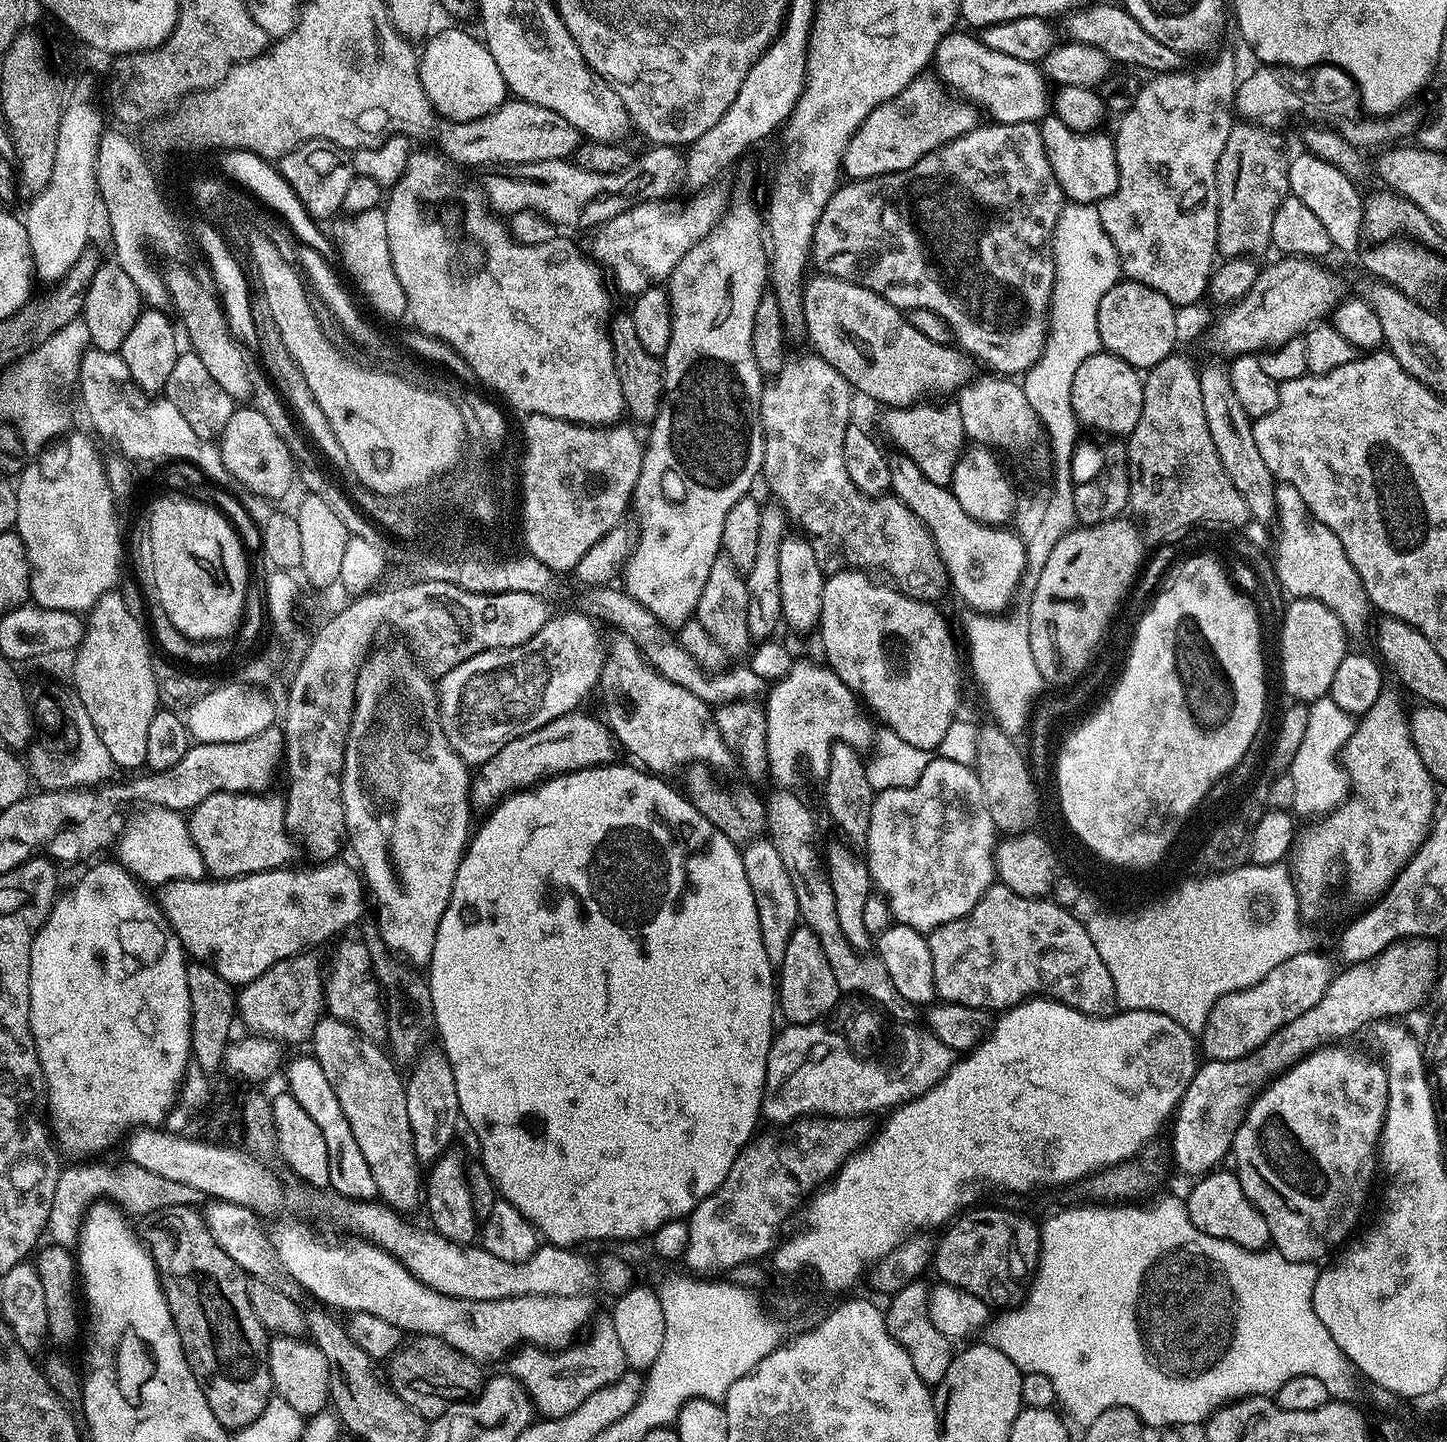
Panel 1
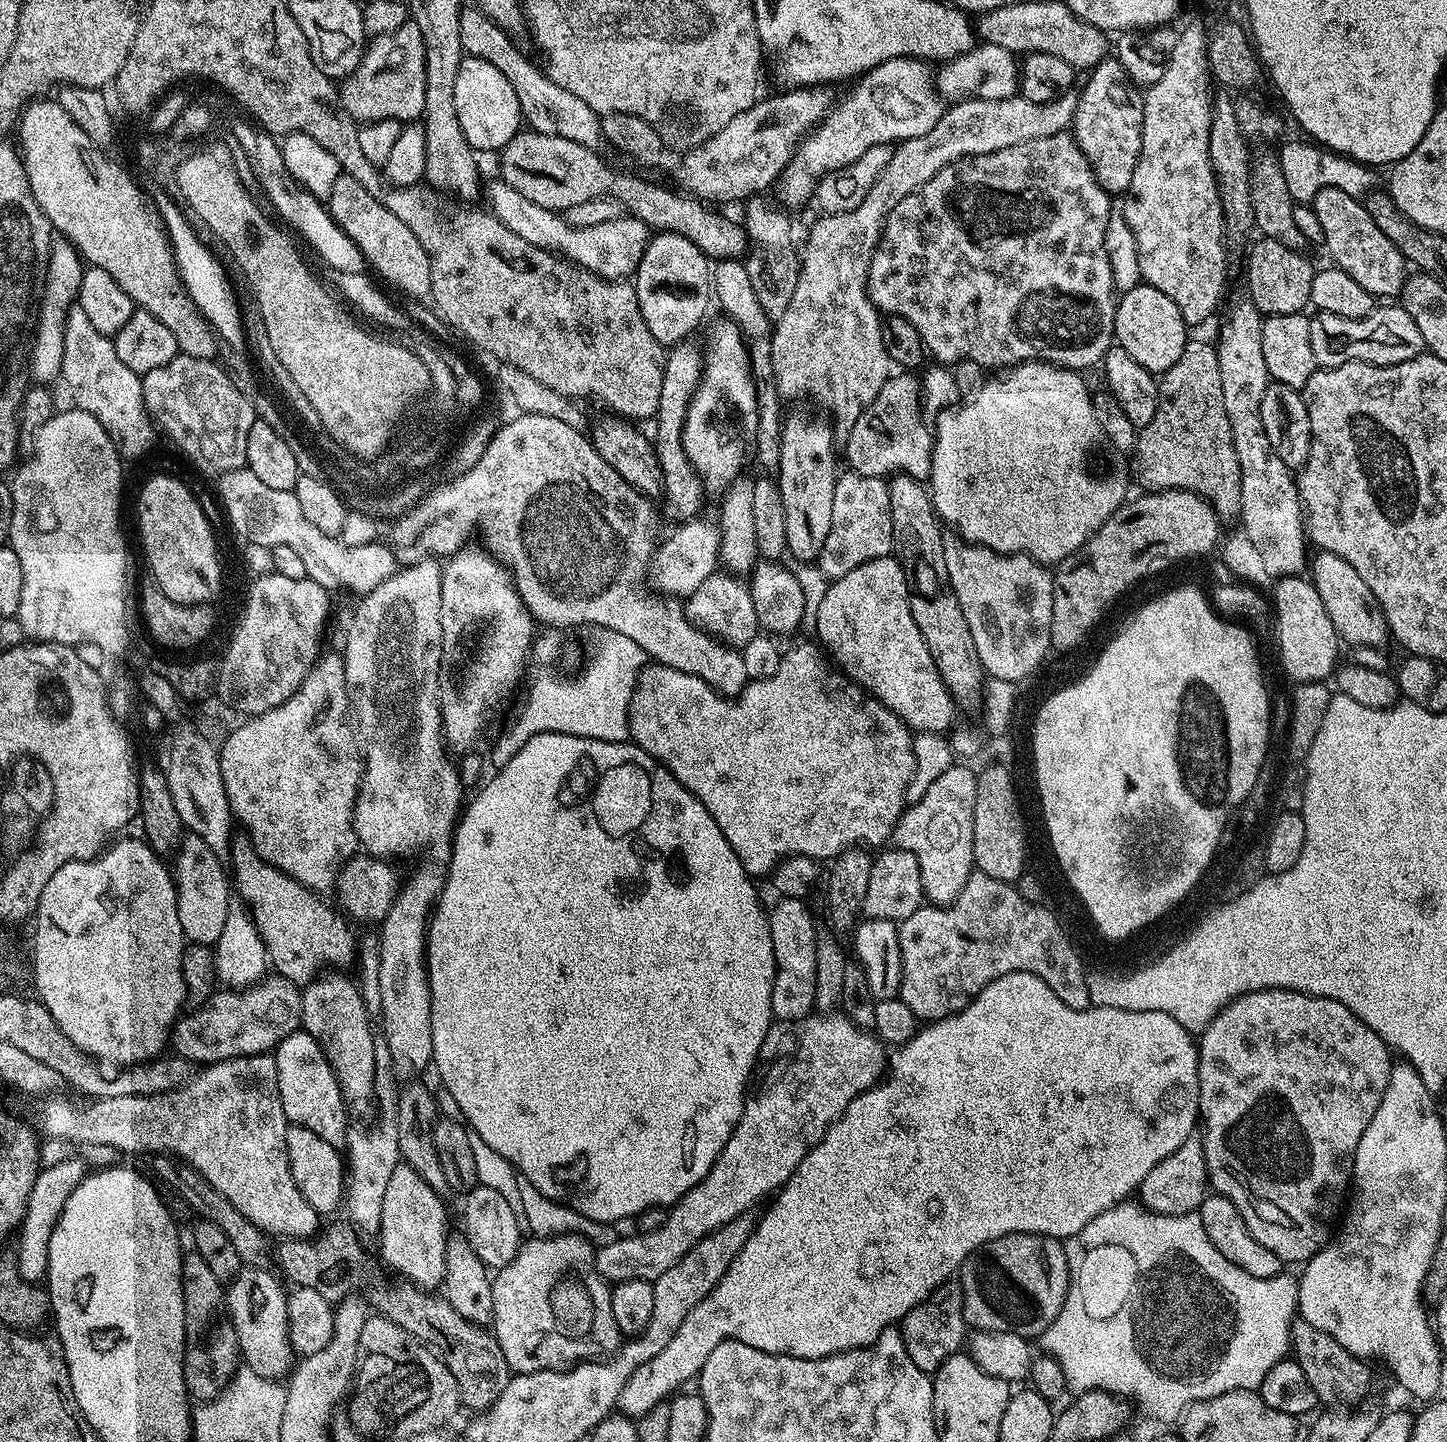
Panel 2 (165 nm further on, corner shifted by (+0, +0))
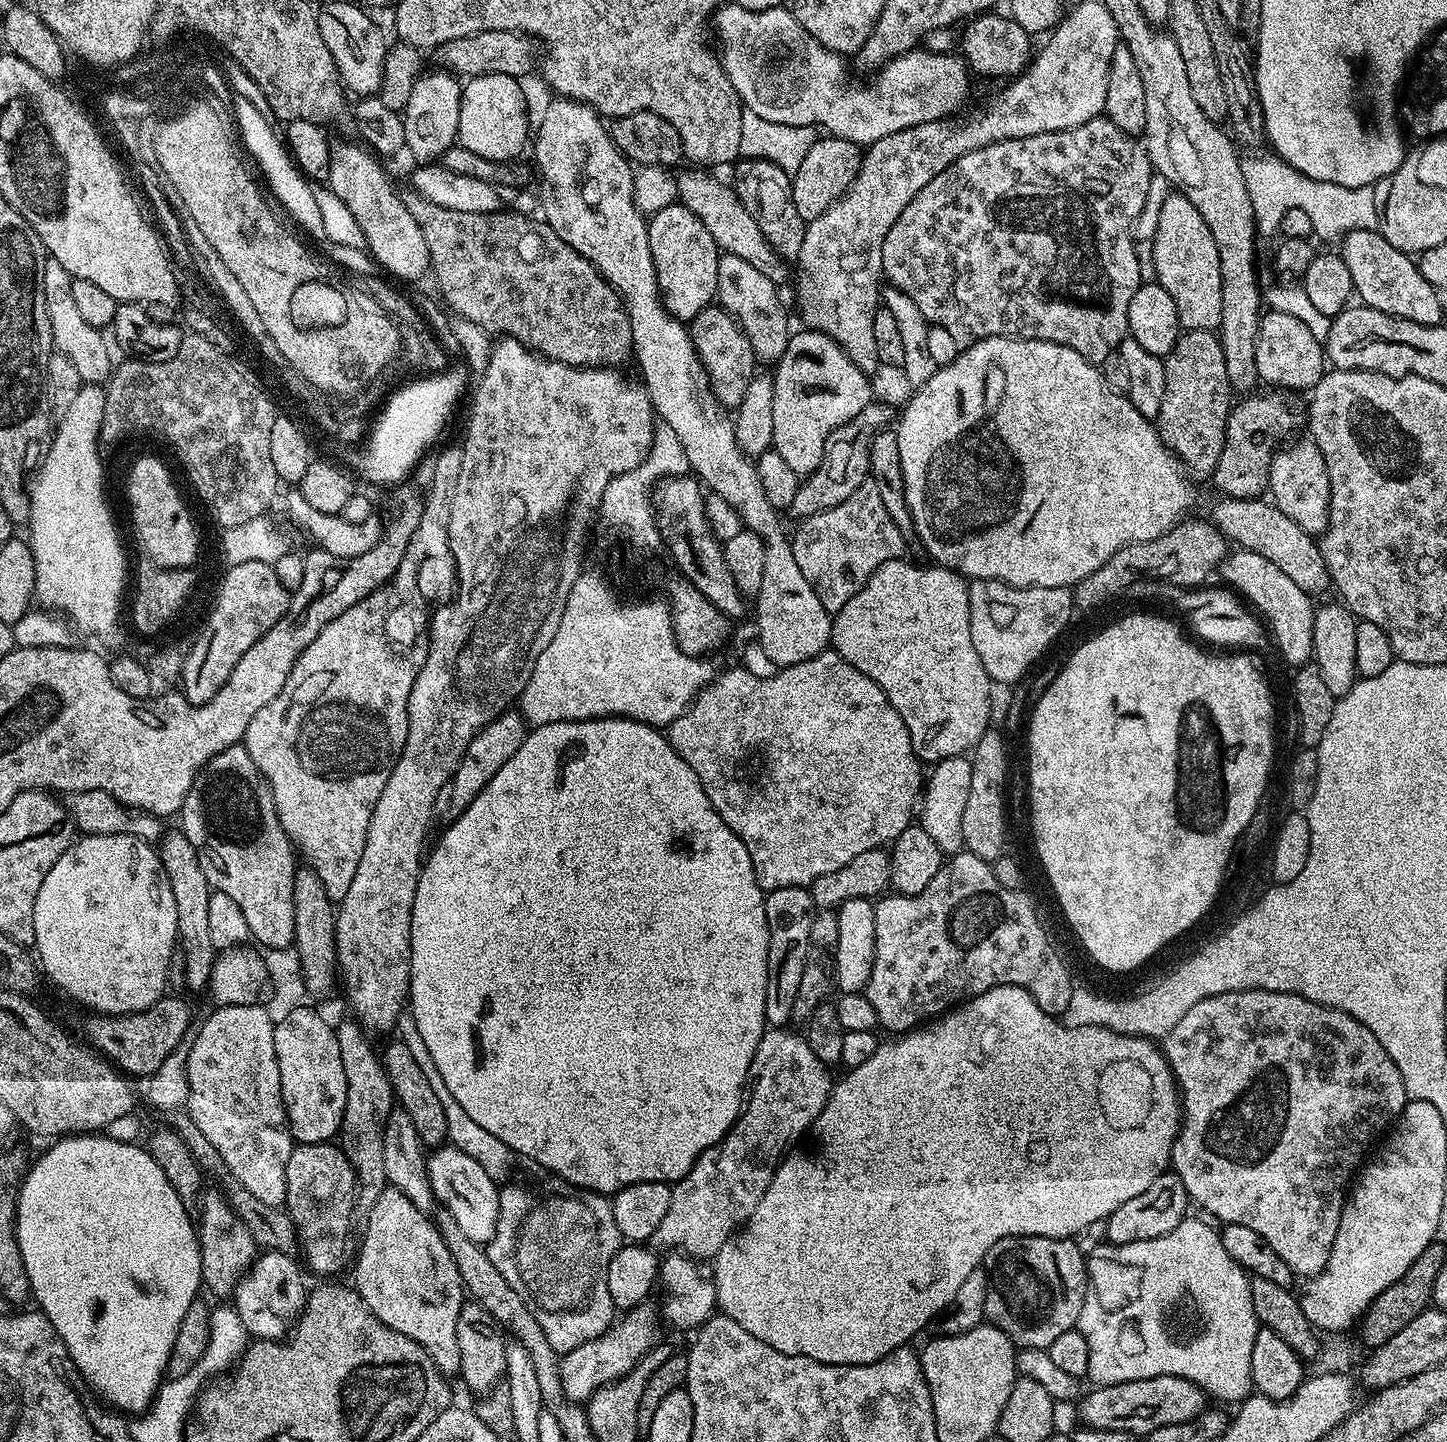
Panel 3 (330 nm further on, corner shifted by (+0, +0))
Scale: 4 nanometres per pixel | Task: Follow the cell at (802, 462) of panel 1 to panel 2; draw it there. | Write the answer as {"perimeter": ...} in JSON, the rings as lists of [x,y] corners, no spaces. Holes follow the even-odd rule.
{"perimeter":[[[1070,91],[1045,104],[1038,102],[1030,102],[1022,95],[1011,96],[1009,100],[977,100],[975,98],[964,98],[959,102],[953,103],[944,113],[944,117],[938,122],[938,126],[934,126],[934,130],[930,130],[926,134],[922,134],[918,138],[910,138],[895,145],[890,162],[886,166],[886,170],[882,170],[882,174],[874,182],[874,186],[870,186],[870,194],[866,194],[866,198],[862,202],[862,206],[858,206],[858,210],[850,210],[843,212],[837,216],[831,214],[821,215],[820,221],[812,228],[812,233],[808,236],[804,248],[802,244],[802,263],[800,265],[800,277],[798,278],[798,286],[794,286],[794,298],[790,298],[790,306],[786,306],[786,314],[782,314],[780,320],[775,321],[772,330],[772,361],[774,362],[774,378],[776,379],[776,389],[780,395],[781,401],[796,400],[799,396],[816,396],[816,400],[820,404],[825,404],[832,411],[832,416],[836,419],[835,427],[841,430],[847,430],[854,426],[854,422],[858,422],[858,418],[870,406],[870,402],[874,402],[874,398],[878,394],[878,390],[882,390],[882,386],[886,381],[894,375],[894,362],[890,358],[890,354],[884,348],[884,330],[882,327],[882,316],[878,311],[872,299],[868,296],[868,267],[872,261],[872,255],[875,254],[876,248],[880,245],[880,237],[884,235],[884,224],[889,216],[895,210],[896,205],[900,203],[902,198],[909,196],[911,192],[917,192],[922,185],[930,182],[930,178],[934,178],[934,174],[938,174],[938,170],[942,170],[946,166],[950,166],[956,160],[961,160],[964,156],[977,156],[978,154],[990,154],[994,150],[1002,150],[1010,146],[1018,146],[1022,142],[1030,142],[1034,138],[1046,138],[1053,136],[1059,132],[1071,129],[1072,119],[1076,113],[1077,93]]]}

